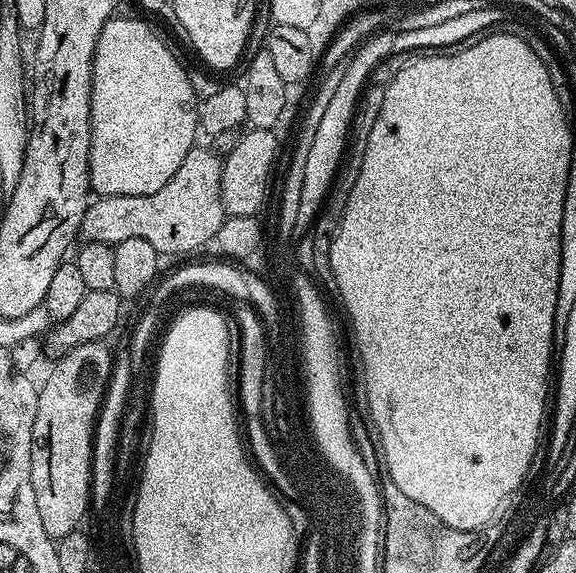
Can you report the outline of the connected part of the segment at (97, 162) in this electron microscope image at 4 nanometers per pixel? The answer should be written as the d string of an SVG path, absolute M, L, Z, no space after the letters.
M112 17L107 21L103 27L100 37L96 41L96 49L94 50L94 68L92 69L92 77L90 78L90 186L99 196L103 195L151 195L156 193L156 189L164 189L164 185L168 185L168 181L172 181L173 174L180 169L181 162L184 161L189 151L196 146L194 138L200 135L200 128L198 125L198 109L196 100L192 91L192 83L189 81L190 71L187 68L182 68L182 63L176 56L170 52L170 47L145 23L142 19L118 19L119 17Z

